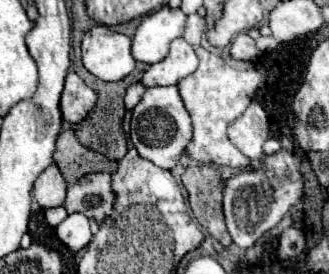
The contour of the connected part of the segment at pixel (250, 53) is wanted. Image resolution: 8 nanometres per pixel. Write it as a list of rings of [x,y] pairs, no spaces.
[[[239,34],[239,36],[231,42],[229,54],[231,54],[231,58],[245,62],[245,60],[255,60],[261,52],[259,52],[259,48],[255,46],[255,40],[253,40],[249,34]]]

